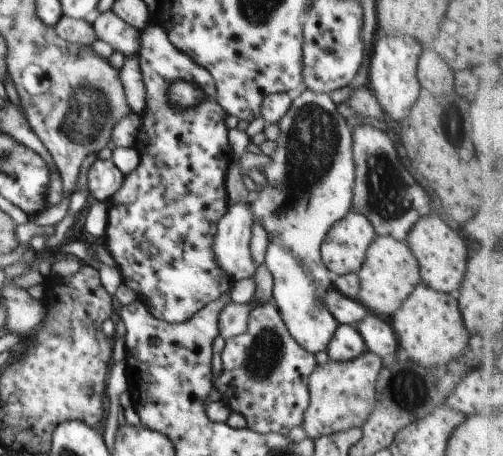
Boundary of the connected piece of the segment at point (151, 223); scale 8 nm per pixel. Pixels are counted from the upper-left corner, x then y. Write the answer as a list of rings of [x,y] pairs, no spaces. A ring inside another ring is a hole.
[[[155,19],[146,26],[143,32],[141,32],[140,37],[140,69],[142,70],[142,77],[144,80],[144,85],[146,86],[146,106],[141,114],[142,117],[142,127],[138,131],[138,143],[136,144],[137,151],[140,155],[140,165],[138,168],[134,169],[132,173],[124,176],[124,183],[122,187],[112,195],[108,201],[107,215],[108,215],[108,225],[106,226],[106,233],[104,235],[106,239],[106,249],[108,253],[112,256],[112,259],[116,262],[116,267],[122,273],[123,283],[126,287],[130,287],[132,291],[135,291],[139,299],[146,305],[147,309],[154,315],[154,317],[167,321],[168,323],[182,323],[183,321],[189,320],[198,313],[199,309],[202,309],[205,305],[216,301],[218,297],[222,297],[222,293],[228,293],[233,287],[234,281],[232,277],[228,277],[216,257],[214,257],[214,251],[212,251],[212,243],[214,243],[214,237],[216,237],[216,230],[218,229],[218,221],[229,208],[229,197],[226,189],[226,175],[228,171],[229,164],[231,163],[233,155],[233,149],[230,147],[228,141],[228,128],[226,127],[224,120],[227,118],[227,114],[224,108],[218,103],[218,97],[216,93],[216,85],[214,78],[210,75],[207,69],[204,69],[202,65],[196,63],[192,57],[188,57],[186,53],[180,51],[177,47],[174,47],[168,39],[166,29],[159,25]],[[174,81],[188,81],[188,83],[194,83],[202,89],[204,93],[204,99],[196,105],[196,107],[188,107],[182,111],[174,109],[170,103],[168,103],[168,89]]]

